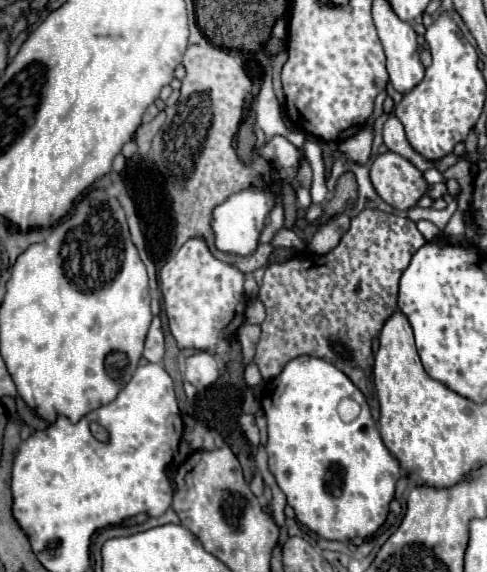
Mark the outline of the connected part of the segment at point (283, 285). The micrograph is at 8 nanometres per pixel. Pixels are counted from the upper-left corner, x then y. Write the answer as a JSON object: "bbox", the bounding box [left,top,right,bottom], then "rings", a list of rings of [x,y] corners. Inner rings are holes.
{"bbox":[254,209,424,419],"rings":[[[362,209],[352,221],[350,221],[350,229],[342,235],[340,243],[326,255],[316,255],[316,261],[312,259],[288,259],[284,263],[270,263],[266,267],[266,273],[264,273],[264,279],[262,279],[262,285],[260,285],[260,291],[264,291],[264,307],[266,307],[266,319],[262,321],[262,335],[260,335],[260,341],[258,341],[258,347],[256,347],[256,355],[254,355],[254,363],[258,365],[264,381],[270,381],[274,379],[288,361],[292,361],[294,357],[300,357],[300,355],[312,355],[312,357],[320,357],[332,365],[336,365],[340,371],[344,371],[344,375],[364,393],[368,405],[370,405],[370,411],[372,411],[372,417],[378,419],[378,399],[376,399],[376,391],[374,391],[374,375],[372,375],[372,369],[374,369],[374,353],[372,353],[372,339],[374,335],[380,333],[382,325],[386,319],[390,319],[390,315],[396,311],[396,301],[398,301],[398,277],[402,275],[402,269],[406,269],[406,265],[410,263],[410,257],[424,245],[424,237],[420,235],[420,231],[416,229],[416,223],[406,219],[406,217],[398,217],[394,213],[384,213],[380,209]]]}

